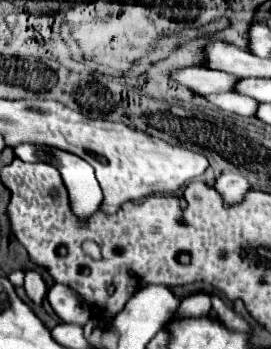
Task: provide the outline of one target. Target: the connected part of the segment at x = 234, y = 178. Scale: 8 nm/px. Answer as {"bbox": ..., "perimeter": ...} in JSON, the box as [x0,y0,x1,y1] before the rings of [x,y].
{"bbox":[214,174,252,206],"perimeter":[[[222,174],[220,178],[216,178],[214,188],[220,192],[224,206],[238,204],[240,200],[244,200],[248,190],[252,190],[242,174]]]}

